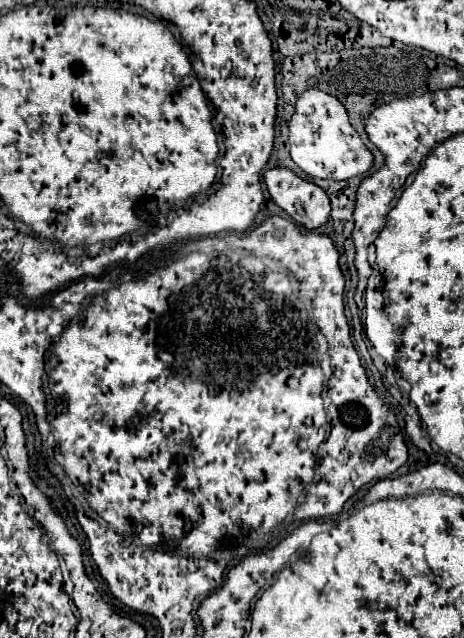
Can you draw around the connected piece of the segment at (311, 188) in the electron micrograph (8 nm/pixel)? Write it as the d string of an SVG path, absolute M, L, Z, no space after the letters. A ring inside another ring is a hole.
M282 166L266 170L264 182L272 200L298 224L308 230L326 224L330 216L330 200L320 186Z

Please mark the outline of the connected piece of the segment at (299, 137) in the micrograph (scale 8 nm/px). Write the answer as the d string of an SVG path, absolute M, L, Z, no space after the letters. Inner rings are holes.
M314 88L306 90L296 100L296 112L288 122L288 130L290 130L292 160L308 176L348 180L352 176L368 172L374 164L370 150L364 146L356 130L350 126L346 108L326 92L320 92Z

